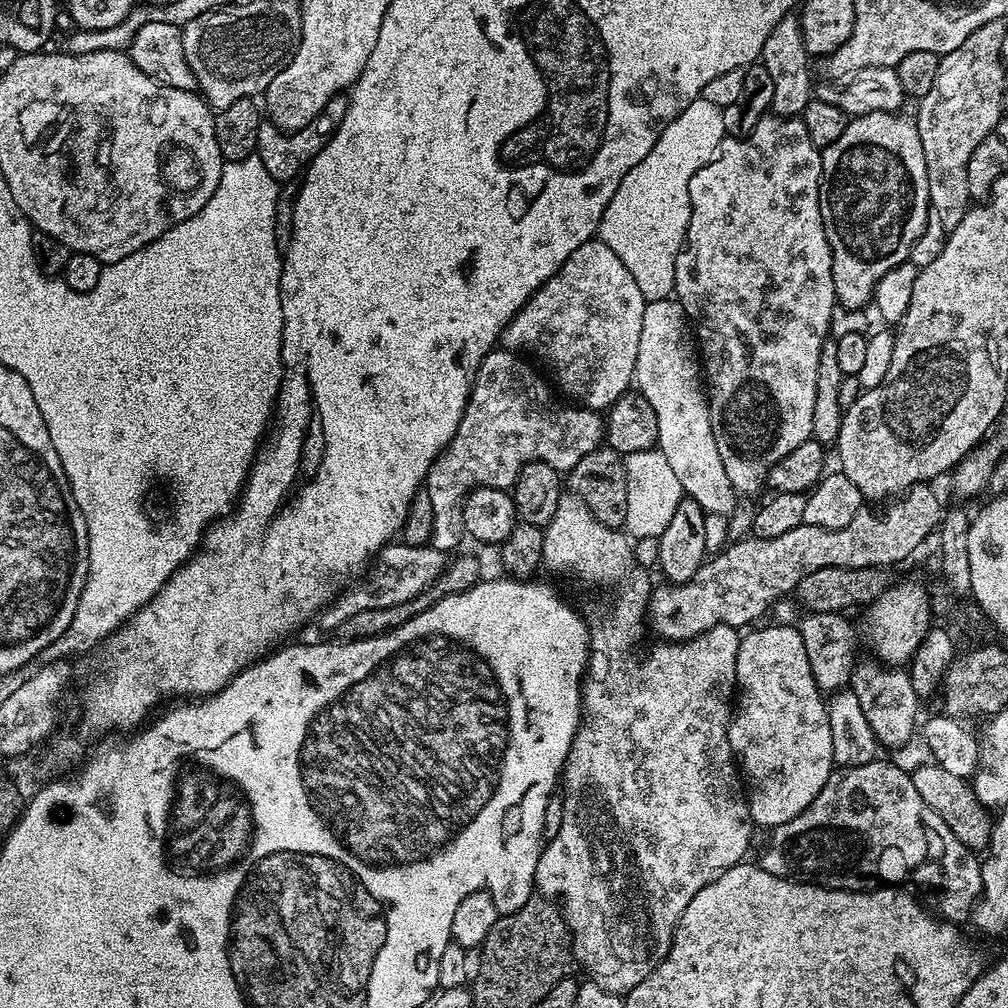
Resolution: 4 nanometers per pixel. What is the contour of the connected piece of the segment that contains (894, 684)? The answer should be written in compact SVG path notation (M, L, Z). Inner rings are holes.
M875 658L862 660L852 669L850 687L858 694L858 702L862 702L862 714L866 714L870 730L874 730L877 745L884 747L885 744L889 750L895 750L902 747L918 728L918 722L916 726L918 697L912 680L903 667L889 666Z

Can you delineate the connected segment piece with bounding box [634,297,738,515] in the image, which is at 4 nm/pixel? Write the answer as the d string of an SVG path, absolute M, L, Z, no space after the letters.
M668 297L645 303L635 372L635 385L650 402L658 421L657 447L669 459L685 495L698 502L705 513L731 515L738 506L738 500L735 500L738 494L722 466L711 434L696 342L686 312L676 299Z

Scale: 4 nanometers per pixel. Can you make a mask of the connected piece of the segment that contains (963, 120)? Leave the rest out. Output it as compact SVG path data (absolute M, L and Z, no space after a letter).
M991 24L991 27L984 28L983 32L976 32L971 40L968 40L964 47L958 48L959 52L953 52L952 56L948 56L948 60L944 61L944 67L941 68L939 79L936 80L936 87L929 93L928 99L923 99L919 102L918 107L914 112L914 119L918 126L918 138L922 138L922 154L926 154L926 178L930 182L930 198L928 206L931 215L934 215L942 221L942 230L947 234L954 231L958 226L958 222L962 222L962 218L970 207L970 186L968 185L968 163L974 154L974 150L978 150L978 142L982 142L982 138L986 138L990 133L996 131L996 123L1000 121L1001 115L1004 112L1002 104L1003 84L1006 81L1006 66L1000 60L1000 43L1006 33L1001 29L1000 24Z

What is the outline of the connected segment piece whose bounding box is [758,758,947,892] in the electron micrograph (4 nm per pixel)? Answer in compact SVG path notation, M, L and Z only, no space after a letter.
M877 758L866 766L853 768L837 767L826 786L822 786L818 798L814 798L802 814L767 833L768 845L761 850L758 863L772 876L783 880L799 878L822 888L843 888L850 892L867 889L877 875L876 864L880 864L880 872L888 876L888 886L896 886L896 844L912 844L912 832L920 832L920 816L916 816L916 812L928 820L928 828L945 828L947 825L922 800L911 775L903 772L891 759Z

